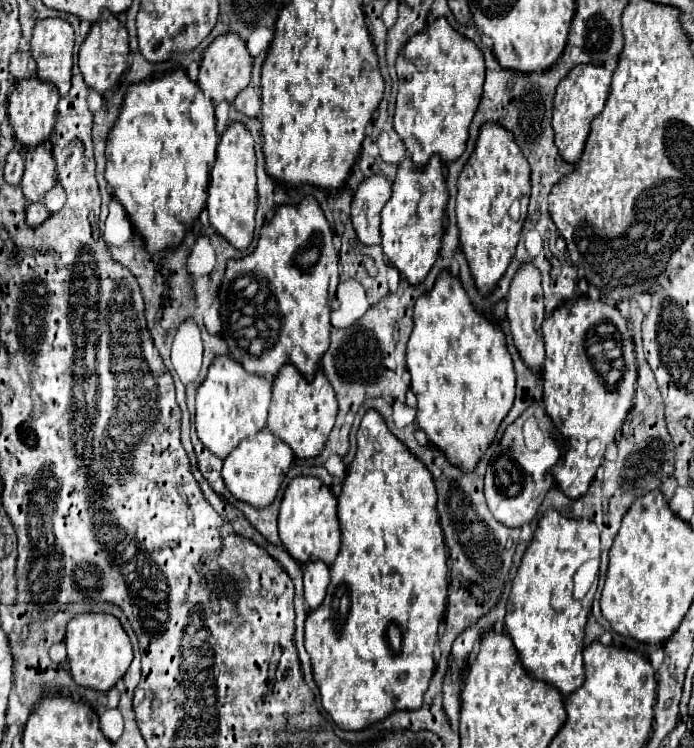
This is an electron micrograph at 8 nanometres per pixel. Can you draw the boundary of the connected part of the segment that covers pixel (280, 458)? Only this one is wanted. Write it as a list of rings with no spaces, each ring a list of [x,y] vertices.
[[[264,428],[256,436],[252,436],[248,442],[240,444],[238,450],[224,460],[222,478],[234,498],[238,498],[250,506],[256,506],[256,510],[262,510],[262,508],[270,506],[270,502],[274,502],[292,460],[294,460],[294,456],[290,452],[290,446],[286,446],[282,440],[274,438]]]

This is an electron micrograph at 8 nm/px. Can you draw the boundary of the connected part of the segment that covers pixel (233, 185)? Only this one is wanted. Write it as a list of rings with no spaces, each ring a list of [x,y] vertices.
[[[240,122],[230,124],[218,144],[216,162],[210,174],[206,210],[216,234],[226,238],[238,250],[246,250],[254,238],[254,214],[258,200],[254,168],[256,168],[256,156],[254,156],[254,140],[250,132]]]

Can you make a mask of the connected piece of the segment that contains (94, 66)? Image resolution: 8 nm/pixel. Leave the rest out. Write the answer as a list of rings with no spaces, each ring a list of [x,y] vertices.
[[[104,12],[100,16],[100,20],[96,24],[92,24],[90,34],[86,36],[86,40],[80,48],[78,66],[80,66],[80,72],[82,72],[82,78],[84,78],[86,86],[96,90],[102,96],[108,90],[112,90],[120,82],[122,74],[128,68],[128,52],[130,50],[128,50],[128,32],[126,32],[126,28],[120,24],[120,20],[114,14]]]

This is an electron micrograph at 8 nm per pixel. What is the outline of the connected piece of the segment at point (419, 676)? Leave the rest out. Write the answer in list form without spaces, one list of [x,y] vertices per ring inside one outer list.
[[[368,410],[362,418],[362,424],[358,428],[358,450],[356,458],[350,466],[350,472],[346,474],[342,494],[338,498],[338,518],[340,518],[340,530],[342,530],[342,548],[334,564],[330,566],[330,584],[324,602],[312,610],[306,618],[306,632],[304,632],[304,644],[306,652],[310,654],[310,664],[314,672],[314,680],[320,688],[322,706],[332,716],[332,720],[342,730],[364,730],[384,718],[388,718],[396,710],[418,710],[422,706],[422,696],[428,690],[430,678],[434,674],[434,646],[438,642],[438,628],[446,614],[446,594],[448,594],[448,550],[444,544],[444,534],[438,522],[436,514],[436,488],[434,480],[430,478],[430,470],[394,438],[394,434],[388,430],[386,422],[376,410]]]

